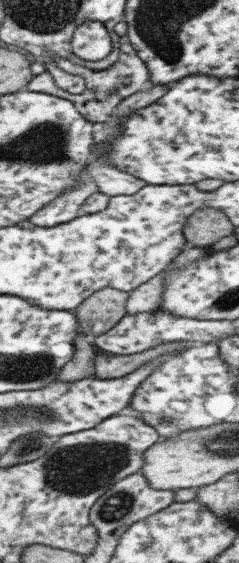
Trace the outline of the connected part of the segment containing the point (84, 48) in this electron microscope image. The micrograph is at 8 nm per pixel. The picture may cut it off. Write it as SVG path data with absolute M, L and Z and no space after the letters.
M84 21L72 35L72 52L87 61L99 61L109 55L112 39L100 21Z

